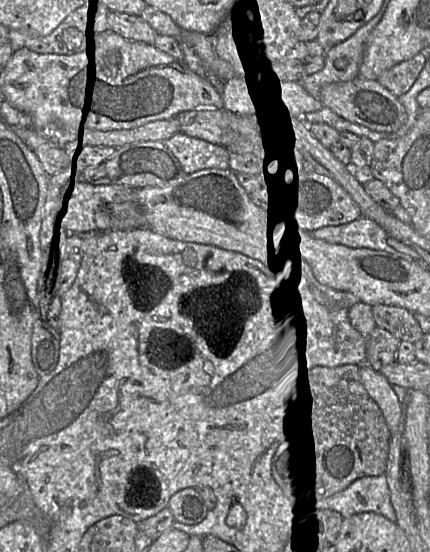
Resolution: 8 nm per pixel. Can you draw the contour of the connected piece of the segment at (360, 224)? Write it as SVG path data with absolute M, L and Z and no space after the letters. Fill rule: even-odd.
M362 216L347 224L327 226L311 233L313 237L350 248L382 250L399 258L414 260L387 243L387 232L378 223Z

